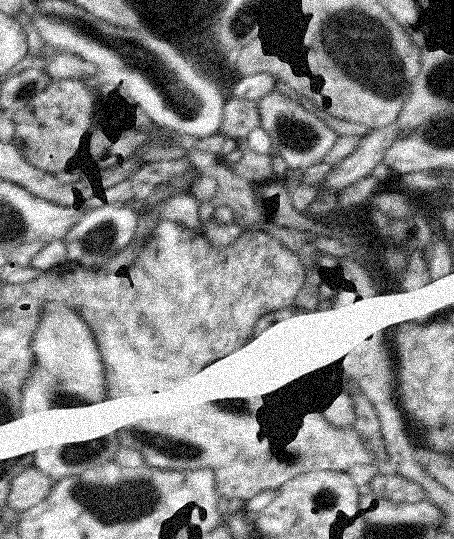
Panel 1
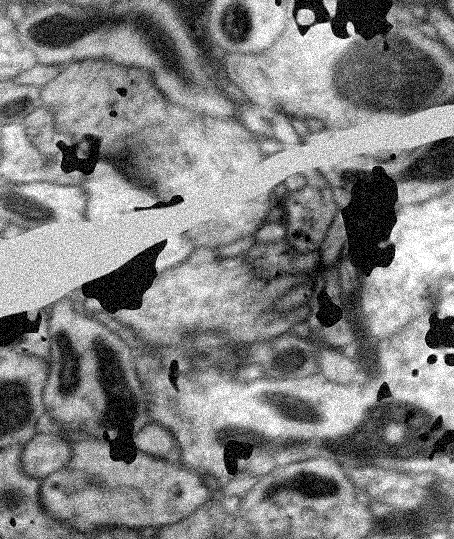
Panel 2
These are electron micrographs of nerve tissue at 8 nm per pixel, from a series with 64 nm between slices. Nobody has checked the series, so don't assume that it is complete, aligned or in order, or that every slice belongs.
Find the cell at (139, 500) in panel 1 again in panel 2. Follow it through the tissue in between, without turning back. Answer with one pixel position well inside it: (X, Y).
(113, 485)

